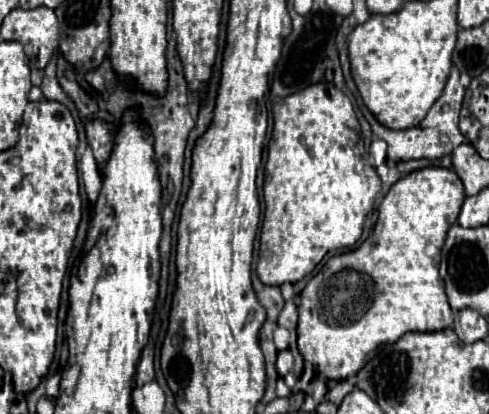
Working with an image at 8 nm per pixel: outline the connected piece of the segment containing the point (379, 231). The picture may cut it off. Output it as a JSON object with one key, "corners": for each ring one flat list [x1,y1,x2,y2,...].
{"corners":[[430,166,402,176,384,196,380,220,376,220,370,236,356,250,332,256,326,266,310,278,300,294,298,350,318,374,328,380,352,378,366,364,366,356,380,344,392,344,412,330,436,332,452,326,454,312,438,274,438,262,434,256,426,254,426,246,434,244,442,248,446,232,456,222,464,198,462,180,454,170]]}

